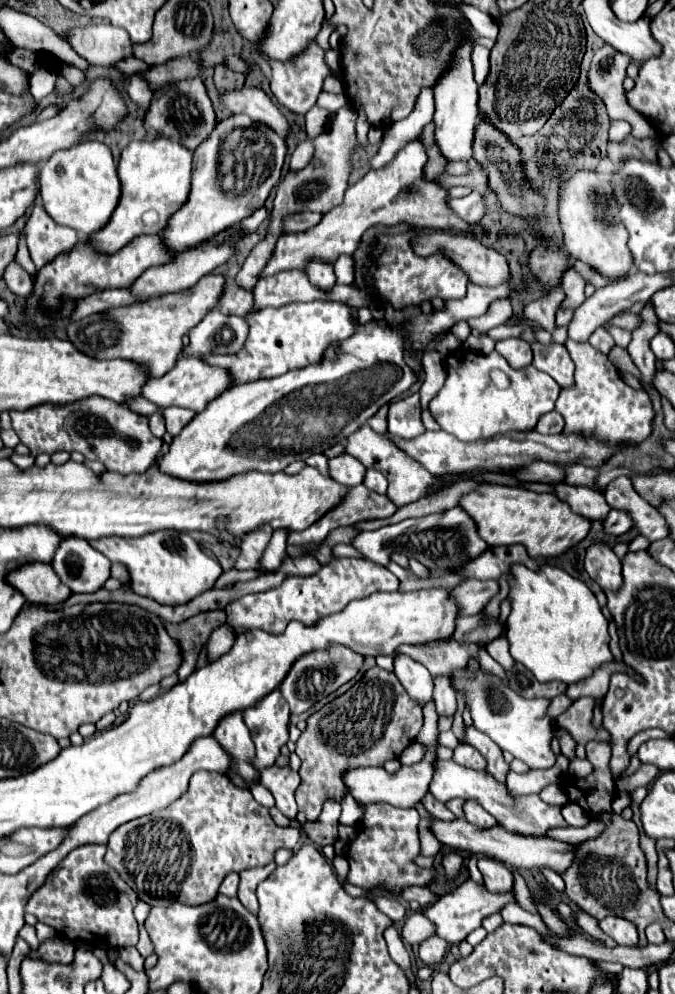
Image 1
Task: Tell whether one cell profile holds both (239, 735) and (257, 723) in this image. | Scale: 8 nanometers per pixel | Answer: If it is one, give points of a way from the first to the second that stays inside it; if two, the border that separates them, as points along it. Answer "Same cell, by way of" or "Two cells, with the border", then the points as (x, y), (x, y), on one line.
Two cells, with the border (242, 711), (244, 723), (247, 725), (247, 728), (249, 729), (255, 747), (255, 757), (252, 757), (251, 764), (254, 765), (255, 770), (259, 774)

